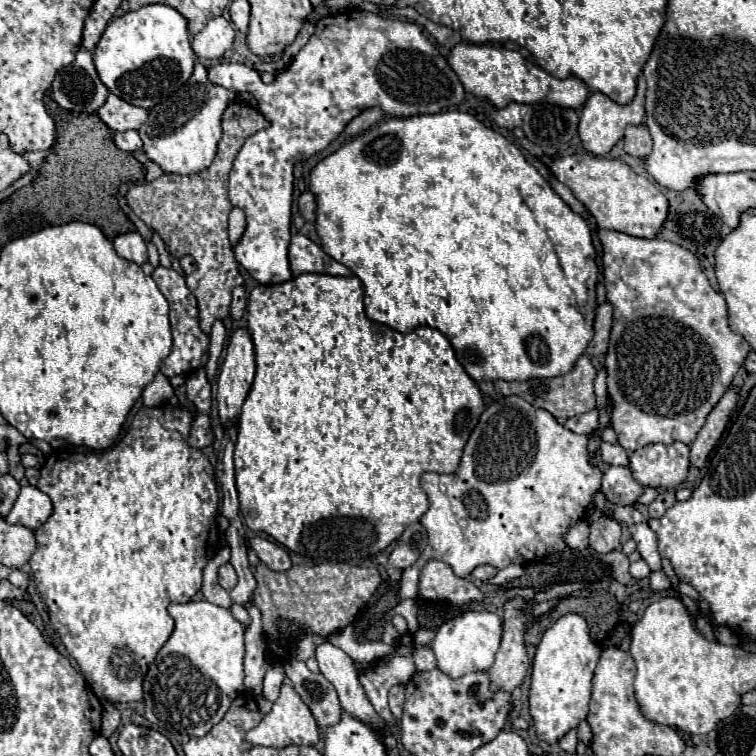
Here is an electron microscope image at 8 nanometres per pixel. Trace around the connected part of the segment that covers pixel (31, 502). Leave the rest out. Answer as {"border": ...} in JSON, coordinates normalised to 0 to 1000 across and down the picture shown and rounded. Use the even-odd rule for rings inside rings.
{"border":[[[33,642],[28,644],[28,652],[15,679],[7,684],[7,689],[15,694],[33,694],[38,700],[49,700],[65,687],[67,679],[70,679],[70,665],[65,655],[60,655],[44,642]]]}

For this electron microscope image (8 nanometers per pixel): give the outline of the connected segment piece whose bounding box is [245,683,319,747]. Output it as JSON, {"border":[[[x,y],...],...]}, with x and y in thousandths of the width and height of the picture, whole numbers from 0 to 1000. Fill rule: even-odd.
{"border":[[[377,903],[372,909],[369,925],[361,930],[361,938],[348,948],[348,954],[335,962],[327,972],[324,980],[332,985],[348,985],[348,988],[380,988],[380,985],[419,985],[422,980],[422,962],[403,930],[396,925],[390,911]]]}

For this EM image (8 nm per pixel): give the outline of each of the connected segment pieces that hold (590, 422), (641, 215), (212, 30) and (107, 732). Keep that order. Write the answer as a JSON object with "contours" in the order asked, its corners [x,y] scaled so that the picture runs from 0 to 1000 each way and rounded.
{"contours":[[[[787,538],[784,544],[779,546],[771,546],[771,549],[761,549],[755,552],[747,565],[753,570],[761,570],[761,573],[782,573],[787,567],[792,567],[792,541]]],[[[753,205],[753,208],[734,210],[729,216],[729,226],[782,279],[782,284],[790,290],[790,298],[795,303],[811,303],[837,313],[866,316],[882,290],[885,266],[874,255],[874,250],[853,231],[837,229],[819,210],[798,210],[784,205]]],[[[282,22],[266,44],[255,49],[255,67],[263,78],[292,78],[300,65],[308,62],[311,41],[295,22]]],[[[139,930],[139,935],[136,935],[136,959],[134,959],[134,972],[147,975],[149,967],[157,962],[157,956],[160,956],[160,951],[157,951],[157,940],[155,940],[155,935],[147,933],[147,930]]]]}

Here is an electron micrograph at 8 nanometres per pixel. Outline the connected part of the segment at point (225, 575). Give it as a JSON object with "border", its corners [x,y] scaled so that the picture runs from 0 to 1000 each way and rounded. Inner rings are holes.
{"border":[[[298,745],[292,753],[290,753],[290,774],[298,779],[298,782],[306,782],[311,774],[313,774],[313,758],[308,753],[306,745]]]}

